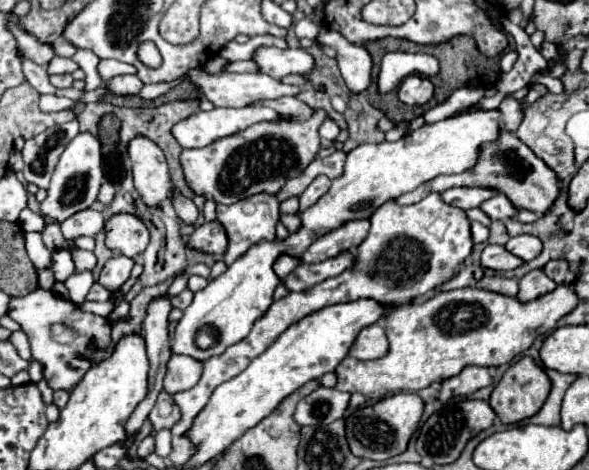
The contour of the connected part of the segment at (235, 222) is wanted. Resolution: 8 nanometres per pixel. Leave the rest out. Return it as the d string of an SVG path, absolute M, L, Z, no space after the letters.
M259 193L259 195L245 197L233 205L217 205L217 221L225 227L225 233L229 237L229 247L223 259L227 265L231 265L253 243L259 243L261 239L275 239L275 223L279 221L279 201L275 195Z

